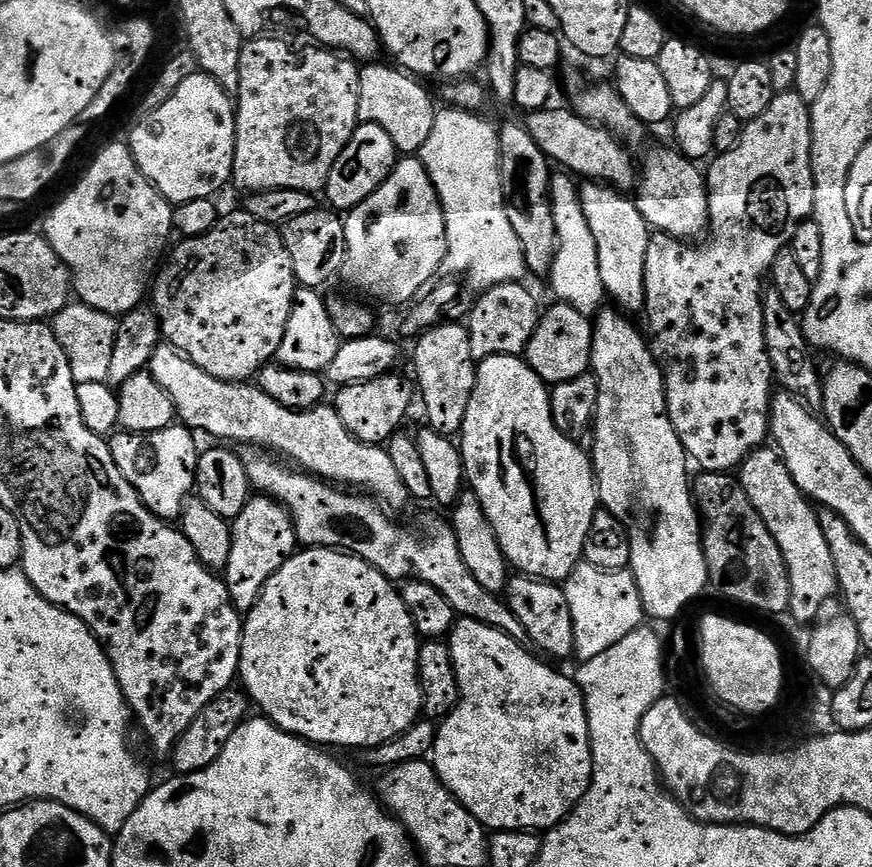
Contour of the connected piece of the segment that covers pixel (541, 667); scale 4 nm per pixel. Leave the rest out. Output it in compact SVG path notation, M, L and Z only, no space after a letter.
M457 619L446 643L452 650L454 670L458 674L460 700L456 704L456 709L439 721L437 728L440 729L437 730L436 741L432 744L430 763L440 775L440 781L455 794L456 800L463 808L470 810L470 814L474 814L474 818L478 818L478 822L492 832L547 830L555 824L562 823L571 814L573 806L586 794L592 781L592 747L590 746L587 706L584 704L584 696L575 679L571 675L563 676L562 673L555 672L551 668L553 667L551 663L533 654L525 645L514 642L514 638L502 634L502 630L494 630L477 620Z

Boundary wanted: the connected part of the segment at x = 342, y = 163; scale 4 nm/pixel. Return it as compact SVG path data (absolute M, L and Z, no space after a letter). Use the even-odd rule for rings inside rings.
M363 122L357 124L350 142L346 142L342 154L338 154L334 170L330 170L326 189L326 197L328 196L329 200L327 203L337 213L351 212L359 204L366 202L366 198L370 198L370 194L374 194L378 186L382 186L382 182L386 182L388 175L396 168L397 159L398 153L394 142L390 139L390 134L382 130L382 126Z

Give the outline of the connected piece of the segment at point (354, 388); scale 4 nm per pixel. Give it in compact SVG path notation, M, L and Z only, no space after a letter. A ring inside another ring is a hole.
M389 374L379 376L373 380L364 380L361 384L346 384L339 389L340 392L334 401L334 407L338 418L342 418L342 426L346 426L346 430L350 430L350 434L354 434L354 438L358 438L363 444L375 444L377 446L387 445L388 441L401 431L404 419L408 416L408 407L412 404L412 396L414 400L414 392L404 380L399 380L399 375Z

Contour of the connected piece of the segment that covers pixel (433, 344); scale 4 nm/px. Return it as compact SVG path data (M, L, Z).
M449 322L421 332L416 344L416 384L418 396L424 399L427 427L444 436L455 437L464 425L466 406L474 394L477 361L470 354L470 334L463 323Z

